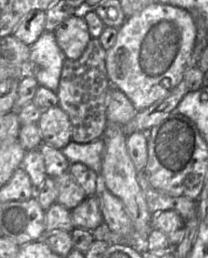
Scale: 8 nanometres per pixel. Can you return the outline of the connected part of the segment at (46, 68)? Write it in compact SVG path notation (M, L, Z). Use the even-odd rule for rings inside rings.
M44 31L30 46L26 71L36 78L40 86L57 93L65 59L54 32Z

